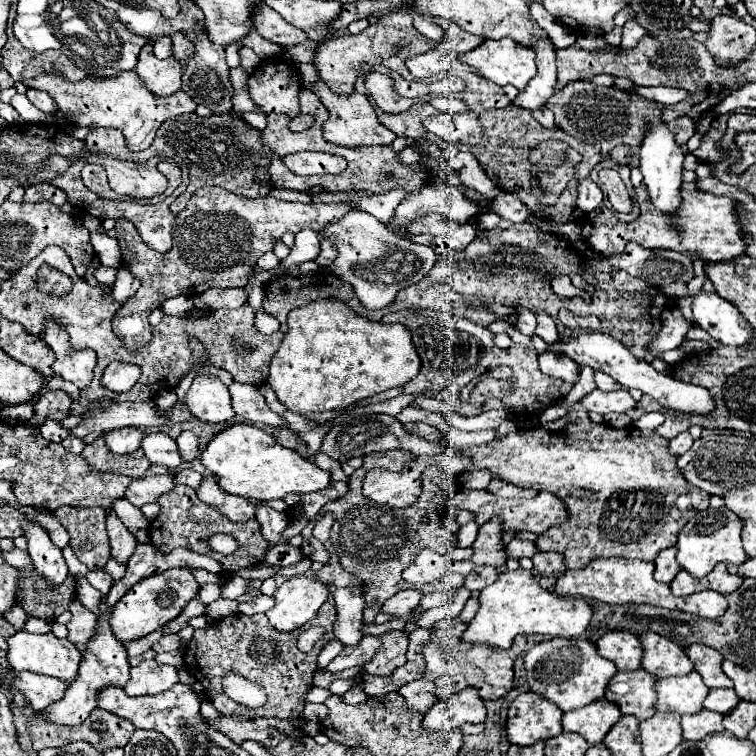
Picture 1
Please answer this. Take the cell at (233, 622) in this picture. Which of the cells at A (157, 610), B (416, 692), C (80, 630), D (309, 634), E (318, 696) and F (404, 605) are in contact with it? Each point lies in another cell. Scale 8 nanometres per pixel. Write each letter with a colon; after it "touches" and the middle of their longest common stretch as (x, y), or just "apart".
A: apart
B: apart
C: apart
D: touches (298, 637)
E: touches (306, 693)
F: apart

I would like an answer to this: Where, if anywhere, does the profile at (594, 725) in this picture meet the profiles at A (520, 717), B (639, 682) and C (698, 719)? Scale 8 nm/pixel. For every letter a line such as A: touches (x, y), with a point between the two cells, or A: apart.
A: touches (561, 724)
B: touches (614, 704)
C: apart

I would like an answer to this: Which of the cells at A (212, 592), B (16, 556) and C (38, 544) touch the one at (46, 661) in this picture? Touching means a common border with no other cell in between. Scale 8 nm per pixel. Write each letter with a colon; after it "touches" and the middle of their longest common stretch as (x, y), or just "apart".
A: apart
B: apart
C: apart

